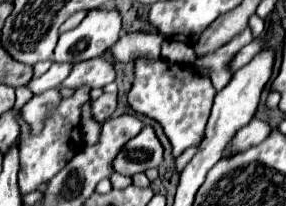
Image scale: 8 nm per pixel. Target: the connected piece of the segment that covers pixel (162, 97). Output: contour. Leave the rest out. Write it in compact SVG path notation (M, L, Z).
M139 57L133 61L135 79L133 87L127 93L129 107L135 113L147 115L161 123L167 139L173 145L173 157L177 159L185 149L199 147L205 137L207 117L211 113L215 87L207 77L201 77L193 65L177 65L165 59L145 59Z

